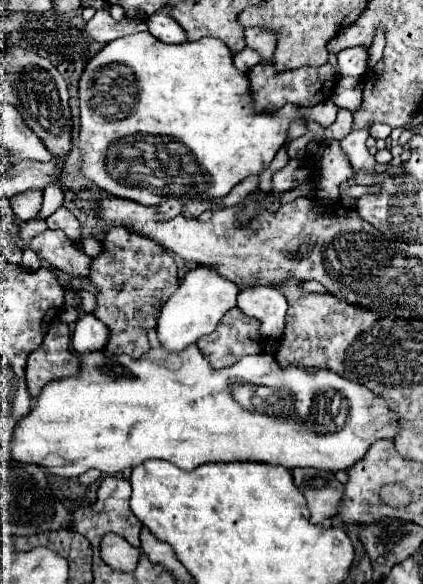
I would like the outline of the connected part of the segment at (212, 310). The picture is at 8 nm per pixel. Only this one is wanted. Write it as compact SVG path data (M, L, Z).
M194 267L192 271L186 273L182 279L178 291L166 301L162 307L160 319L158 319L158 337L162 341L162 347L168 351L180 351L192 343L196 343L202 335L210 335L216 325L220 323L222 315L236 307L236 295L238 295L238 285L232 281L224 279L218 275L212 267Z

